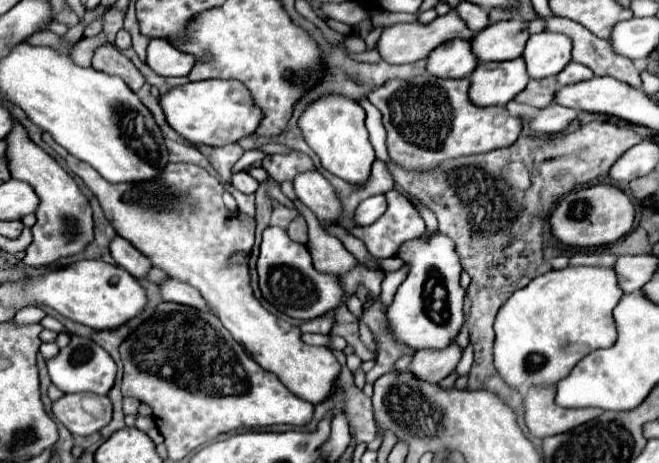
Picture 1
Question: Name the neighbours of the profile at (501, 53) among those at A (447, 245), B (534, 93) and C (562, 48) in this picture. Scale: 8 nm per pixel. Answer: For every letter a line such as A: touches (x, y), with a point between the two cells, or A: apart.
A: apart
B: apart
C: touches (525, 45)

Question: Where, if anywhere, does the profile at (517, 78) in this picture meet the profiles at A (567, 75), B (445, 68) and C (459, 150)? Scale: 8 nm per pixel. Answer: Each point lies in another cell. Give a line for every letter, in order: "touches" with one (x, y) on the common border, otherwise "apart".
A: apart
B: touches (474, 69)
C: touches (477, 104)

